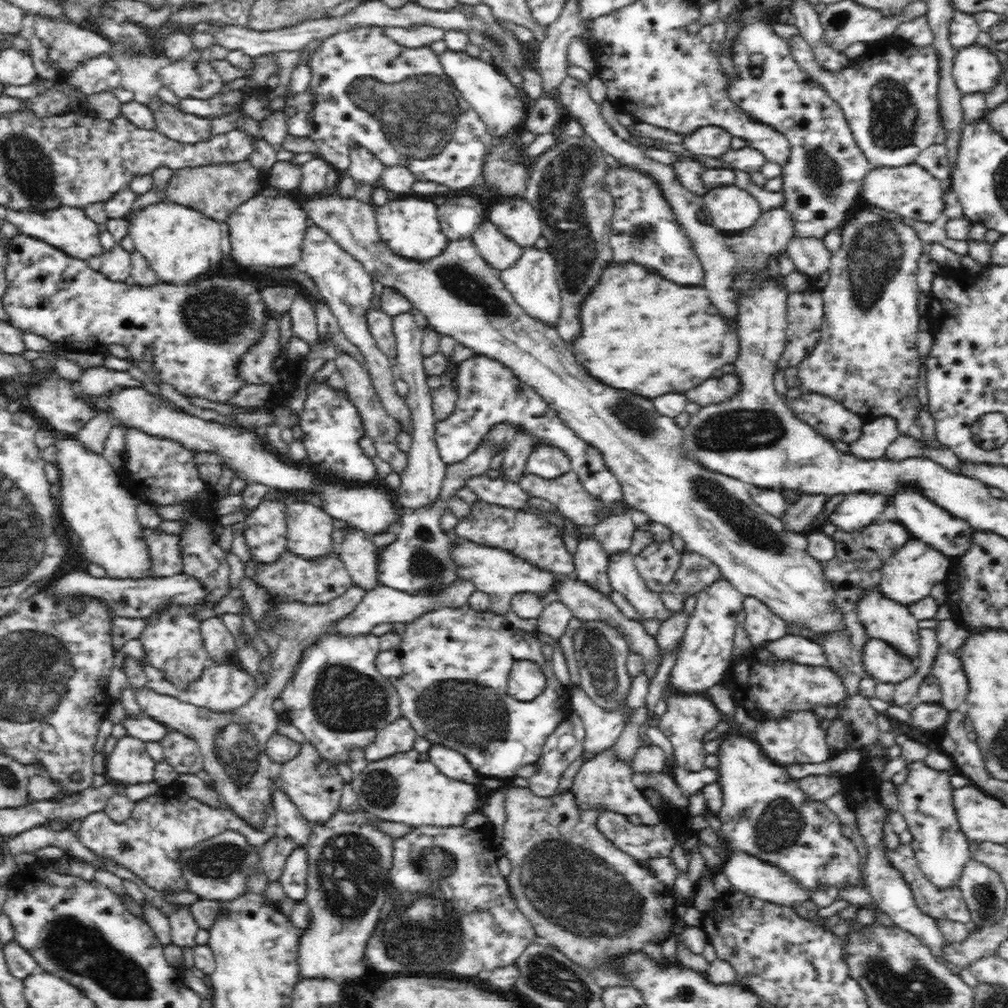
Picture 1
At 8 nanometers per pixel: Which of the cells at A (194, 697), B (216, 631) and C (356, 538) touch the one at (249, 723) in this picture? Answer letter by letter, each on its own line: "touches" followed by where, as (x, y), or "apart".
A: touches (212, 711)
B: apart
C: touches (360, 587)

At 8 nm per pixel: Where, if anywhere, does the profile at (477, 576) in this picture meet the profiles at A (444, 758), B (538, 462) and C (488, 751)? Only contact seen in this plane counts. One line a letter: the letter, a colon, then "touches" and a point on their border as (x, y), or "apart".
A: apart
B: apart
C: touches (497, 612)

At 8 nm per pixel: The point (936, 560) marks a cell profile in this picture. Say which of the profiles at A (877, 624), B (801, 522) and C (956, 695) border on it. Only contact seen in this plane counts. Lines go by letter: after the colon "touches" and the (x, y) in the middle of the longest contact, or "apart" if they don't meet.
A: touches (892, 599)
B: apart
C: apart

